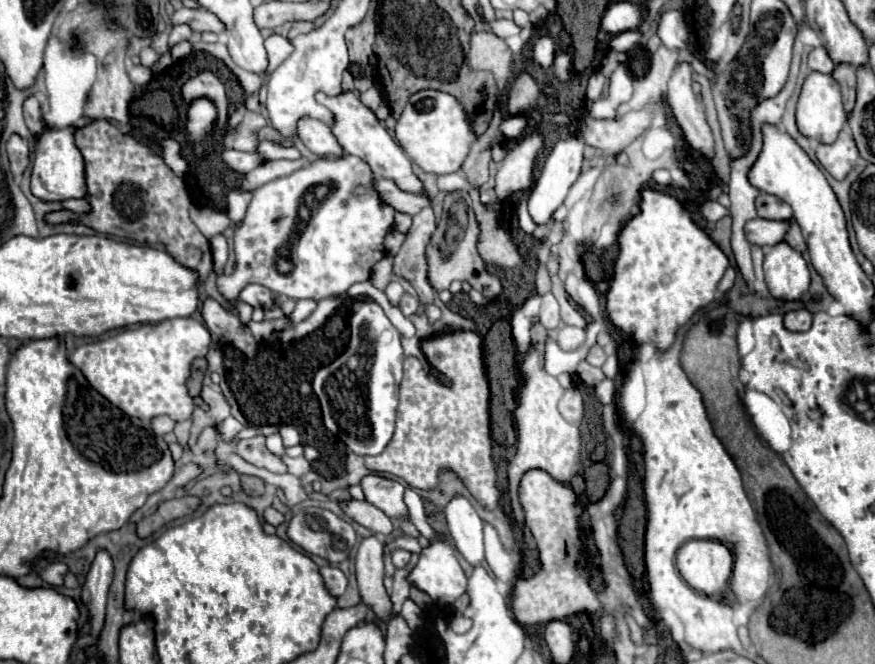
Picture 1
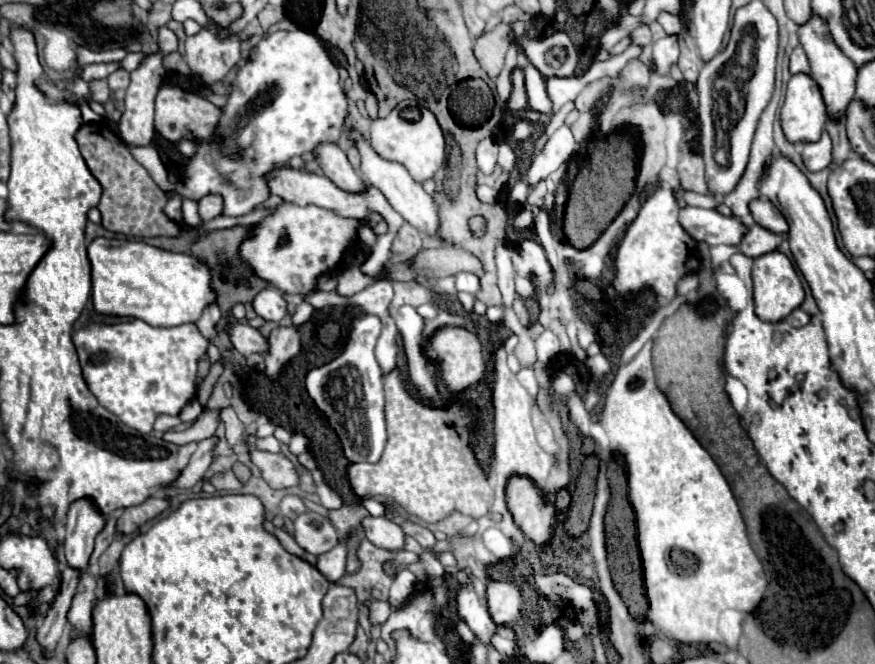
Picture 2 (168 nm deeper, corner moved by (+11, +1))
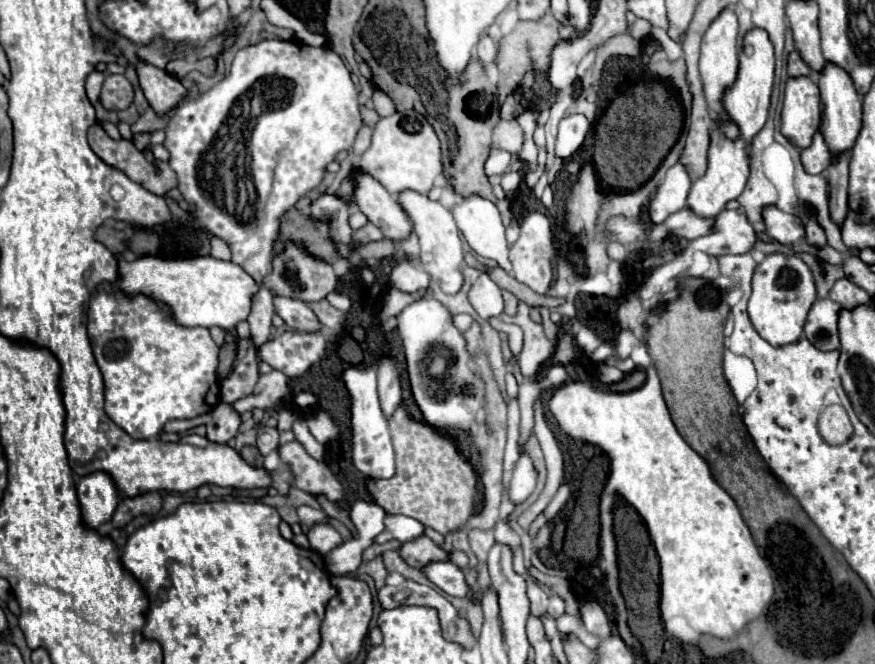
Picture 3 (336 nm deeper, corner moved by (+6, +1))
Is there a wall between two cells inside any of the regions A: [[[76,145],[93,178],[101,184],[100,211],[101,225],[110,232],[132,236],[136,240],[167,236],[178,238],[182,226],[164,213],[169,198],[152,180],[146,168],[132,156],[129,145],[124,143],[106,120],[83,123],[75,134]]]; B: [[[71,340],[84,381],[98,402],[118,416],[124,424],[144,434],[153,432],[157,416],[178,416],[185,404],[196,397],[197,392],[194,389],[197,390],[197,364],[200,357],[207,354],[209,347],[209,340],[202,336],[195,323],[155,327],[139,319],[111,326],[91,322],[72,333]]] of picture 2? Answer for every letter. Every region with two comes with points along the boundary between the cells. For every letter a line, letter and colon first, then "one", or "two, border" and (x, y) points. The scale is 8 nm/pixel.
A: one
B: one

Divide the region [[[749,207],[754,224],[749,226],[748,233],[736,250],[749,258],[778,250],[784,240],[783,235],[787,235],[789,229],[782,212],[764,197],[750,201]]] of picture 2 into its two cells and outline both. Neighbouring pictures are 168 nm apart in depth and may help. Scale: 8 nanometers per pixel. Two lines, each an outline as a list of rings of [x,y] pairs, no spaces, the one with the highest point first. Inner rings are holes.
[[[755,198],[755,200],[750,201],[749,207],[754,223],[771,232],[776,232],[776,234],[787,235],[789,227],[786,219],[768,198]]]
[[[754,223],[749,226],[748,233],[744,235],[743,242],[740,242],[736,250],[749,258],[758,258],[762,254],[778,250],[782,240],[784,240],[783,234],[776,234]]]

